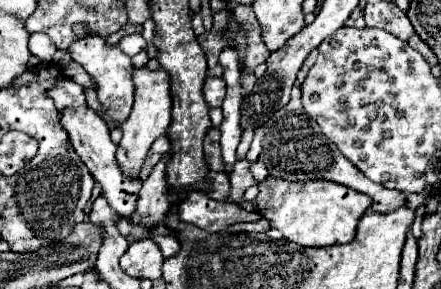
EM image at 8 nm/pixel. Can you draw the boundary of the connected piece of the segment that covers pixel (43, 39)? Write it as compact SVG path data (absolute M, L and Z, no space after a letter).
M32 34L32 36L30 36L30 52L32 52L34 56L38 56L40 60L50 62L56 50L58 50L58 48L54 46L54 42L52 42L46 34Z

